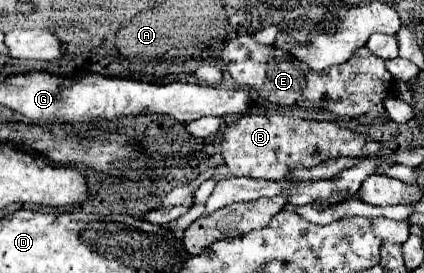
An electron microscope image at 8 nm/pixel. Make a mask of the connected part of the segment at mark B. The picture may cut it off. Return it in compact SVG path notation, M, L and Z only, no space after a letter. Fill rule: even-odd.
M244 115L224 127L222 157L234 177L252 177L252 179L270 179L282 181L294 167L314 167L326 159L348 155L348 157L366 157L376 155L382 149L380 143L368 139L366 135L344 129L328 121L308 121L300 117L282 117L282 115Z

